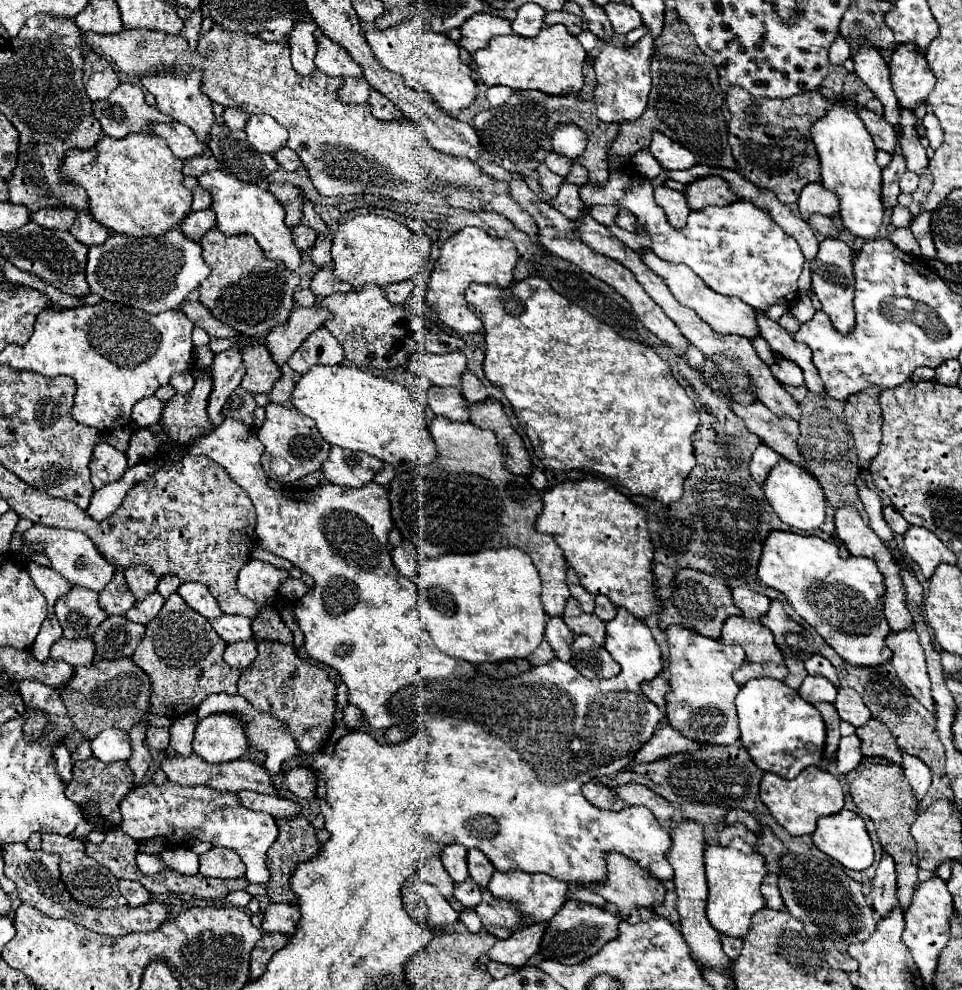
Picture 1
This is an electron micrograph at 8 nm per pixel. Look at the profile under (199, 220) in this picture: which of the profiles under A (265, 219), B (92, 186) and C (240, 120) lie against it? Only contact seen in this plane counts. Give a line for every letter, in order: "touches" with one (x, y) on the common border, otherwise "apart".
A: touches (215, 216)
B: touches (183, 219)
C: apart

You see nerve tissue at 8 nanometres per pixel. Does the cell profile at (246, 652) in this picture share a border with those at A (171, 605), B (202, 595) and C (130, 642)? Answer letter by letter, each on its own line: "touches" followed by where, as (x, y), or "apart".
A: touches (227, 662)
B: apart
C: apart

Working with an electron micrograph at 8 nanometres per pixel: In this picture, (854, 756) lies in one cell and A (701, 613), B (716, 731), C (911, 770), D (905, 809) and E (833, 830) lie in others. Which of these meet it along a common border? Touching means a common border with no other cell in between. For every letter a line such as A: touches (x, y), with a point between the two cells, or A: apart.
A: apart
B: apart
C: apart
D: touches (855, 767)
E: apart

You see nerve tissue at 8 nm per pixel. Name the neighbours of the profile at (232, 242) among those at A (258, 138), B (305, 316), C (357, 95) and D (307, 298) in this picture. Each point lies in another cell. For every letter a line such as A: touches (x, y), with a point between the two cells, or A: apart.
A: apart
B: touches (278, 324)
C: apart
D: touches (293, 299)

